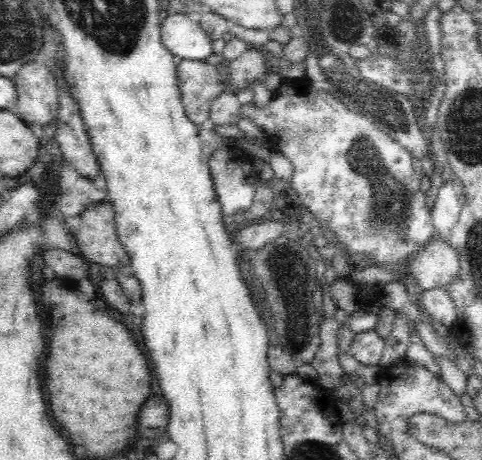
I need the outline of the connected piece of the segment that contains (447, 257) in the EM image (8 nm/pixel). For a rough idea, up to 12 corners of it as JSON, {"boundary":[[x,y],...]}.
{"boundary":[[432,240],[408,262],[423,291],[458,278],[450,242]]}

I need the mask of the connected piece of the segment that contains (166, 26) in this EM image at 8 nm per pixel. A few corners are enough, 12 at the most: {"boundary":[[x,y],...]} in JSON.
{"boundary":[[187,14],[161,24],[163,45],[179,60],[204,61],[212,40]]}

